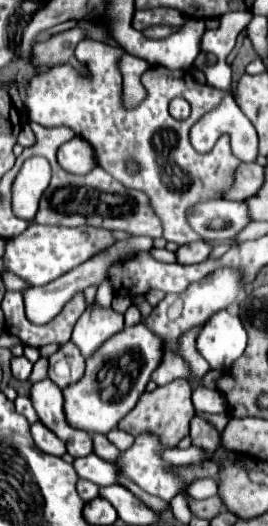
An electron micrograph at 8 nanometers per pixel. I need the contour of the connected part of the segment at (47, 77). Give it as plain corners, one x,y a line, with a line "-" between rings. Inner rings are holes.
95,40
79,42
77,48
75,48
75,58
79,62
87,64
87,68
91,72
91,78
79,78
71,64
51,66
51,68
47,68
47,72
39,72
27,82
27,86
25,86
25,108
27,108
29,120
33,120
41,126
47,126
47,128
69,126
77,136
91,142
91,146
95,148
97,166
101,166
107,174
117,178
117,182
121,182
123,186
147,192
157,216
163,222
163,238
167,242
175,242
179,246
185,246
187,242
201,240
201,238
197,238
197,232
193,232
193,228
189,226
189,220
187,220
189,208
195,206
197,202
223,198
225,190
229,190
229,186
233,186
237,164
241,164
241,160
235,158
233,152
231,152
229,136
221,136
219,142
215,144
215,148
207,154
199,154
189,142
191,126
205,112
209,112
211,108
215,108
219,104
221,92
207,86
207,84
197,84
187,70
169,70
165,66
153,66
141,76
141,84
147,90
145,100
141,100
141,104
137,104
135,108
125,108
123,106
123,74
119,70
119,60
121,60
123,52
125,50
121,50
119,46
109,46
105,42
95,42
-
175,96
185,98
191,104
191,116
187,120
179,122
179,120
169,116
167,102
-
127,158
137,158
137,162
141,164
139,174
135,174
135,176
125,174
125,160

